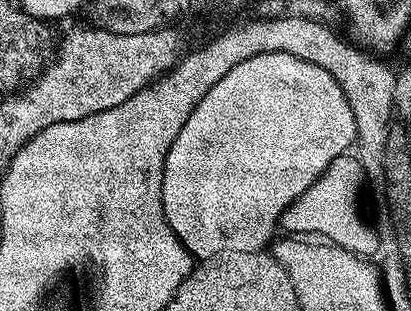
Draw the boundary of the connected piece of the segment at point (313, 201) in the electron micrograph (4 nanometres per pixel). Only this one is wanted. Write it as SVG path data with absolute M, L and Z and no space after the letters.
M346 153L332 162L325 173L318 178L316 184L304 194L297 198L288 209L282 214L281 227L290 236L317 236L333 245L344 248L348 252L357 254L359 258L367 260L373 259L374 253L378 250L378 238L380 234L373 225L366 223L364 215L358 211L358 201L362 198L362 184L367 181L367 175L362 167L362 163L353 153Z

